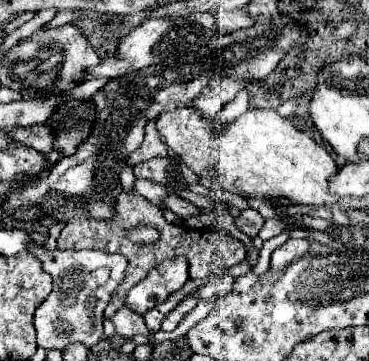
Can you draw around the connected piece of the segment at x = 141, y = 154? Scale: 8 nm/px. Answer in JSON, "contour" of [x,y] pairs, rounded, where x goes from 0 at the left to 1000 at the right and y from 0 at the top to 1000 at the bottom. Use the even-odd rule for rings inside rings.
{"contour":[[[417,330],[396,341],[396,380],[390,380],[385,402],[347,435],[347,452],[369,457],[369,452],[412,440],[412,435],[450,435],[450,402],[434,385],[434,368],[423,357],[423,335]]]}

